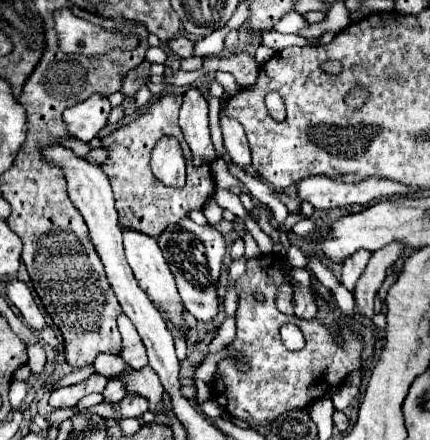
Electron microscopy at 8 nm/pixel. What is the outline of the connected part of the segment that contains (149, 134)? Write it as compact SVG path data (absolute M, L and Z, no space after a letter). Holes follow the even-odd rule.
M176 94L162 96L148 110L144 110L136 120L110 132L110 140L102 140L102 146L110 152L110 158L102 164L102 170L110 178L115 206L119 215L119 226L128 226L128 228L140 230L150 236L160 236L168 224L182 220L192 210L204 208L210 194L214 194L216 182L214 182L210 164L206 162L202 168L194 168L190 146L186 146L184 134L180 132L178 110L180 110L181 104L182 96ZM164 136L174 136L184 150L188 176L186 176L186 184L182 188L170 188L170 186L158 182L151 171L150 154L154 150L154 144Z

